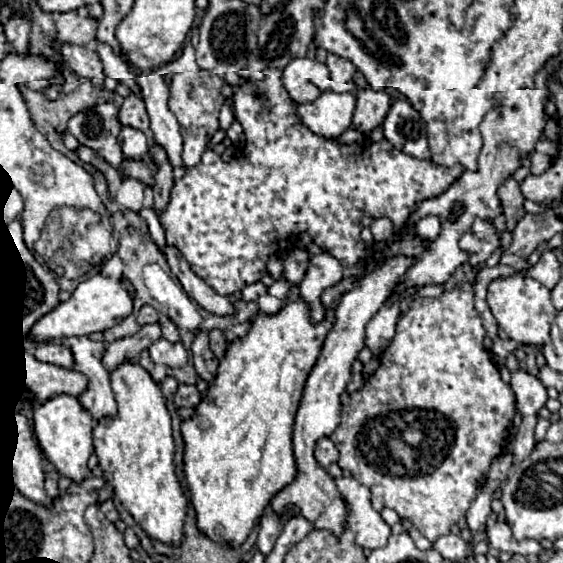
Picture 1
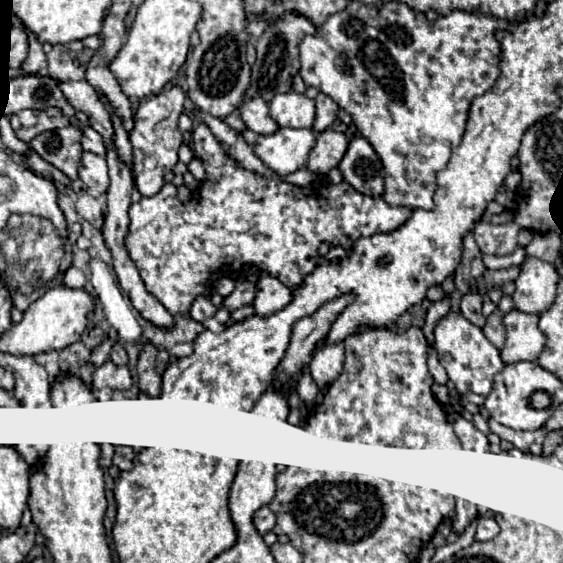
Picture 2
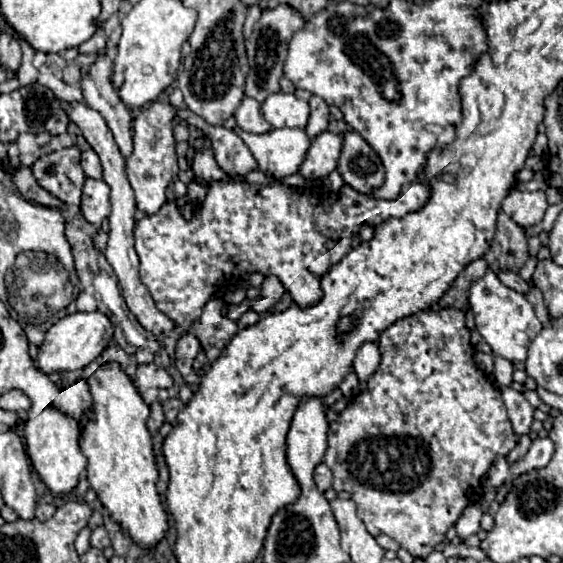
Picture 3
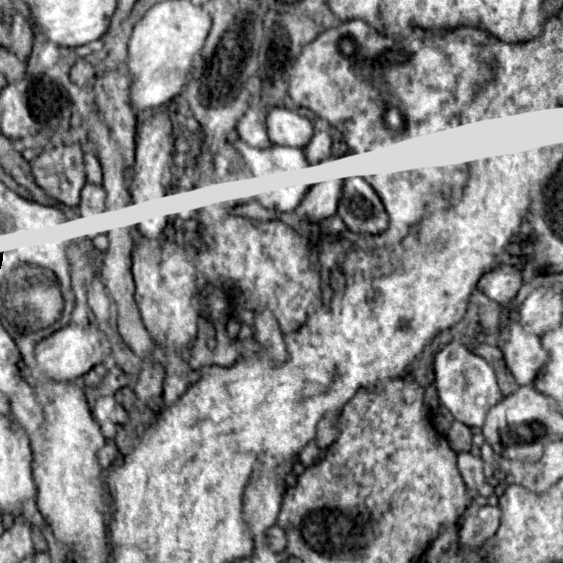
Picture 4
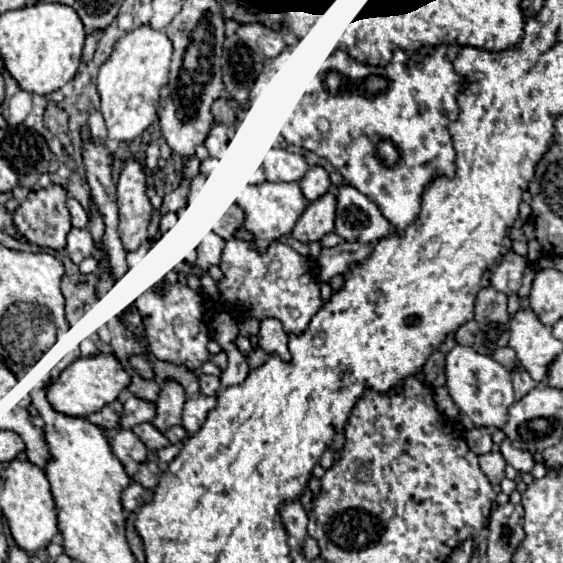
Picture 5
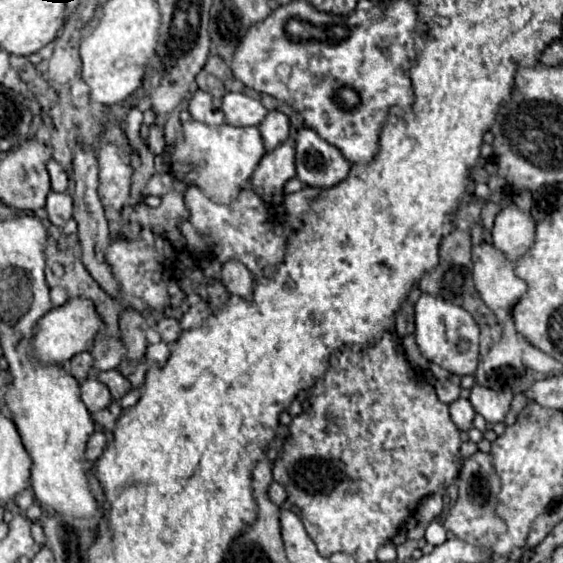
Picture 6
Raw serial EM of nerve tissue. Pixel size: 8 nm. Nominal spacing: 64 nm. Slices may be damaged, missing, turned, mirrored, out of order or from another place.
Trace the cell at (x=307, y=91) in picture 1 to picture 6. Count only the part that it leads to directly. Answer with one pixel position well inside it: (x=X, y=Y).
(x=202, y=107)

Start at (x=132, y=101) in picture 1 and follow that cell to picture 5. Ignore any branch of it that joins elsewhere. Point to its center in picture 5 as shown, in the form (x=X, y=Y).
(x=79, y=219)

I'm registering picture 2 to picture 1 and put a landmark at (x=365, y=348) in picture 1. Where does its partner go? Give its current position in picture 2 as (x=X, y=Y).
(x=312, y=377)

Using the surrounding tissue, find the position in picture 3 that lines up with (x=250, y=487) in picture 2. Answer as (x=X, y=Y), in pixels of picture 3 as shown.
(x=304, y=440)

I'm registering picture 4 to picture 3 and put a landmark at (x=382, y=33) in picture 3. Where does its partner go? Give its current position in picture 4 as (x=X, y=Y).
(x=392, y=58)

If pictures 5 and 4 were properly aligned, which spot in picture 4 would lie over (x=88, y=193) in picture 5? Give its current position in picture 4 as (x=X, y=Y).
(x=107, y=153)

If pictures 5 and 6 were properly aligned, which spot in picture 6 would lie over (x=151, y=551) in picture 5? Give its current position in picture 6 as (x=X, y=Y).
(x=114, y=496)

